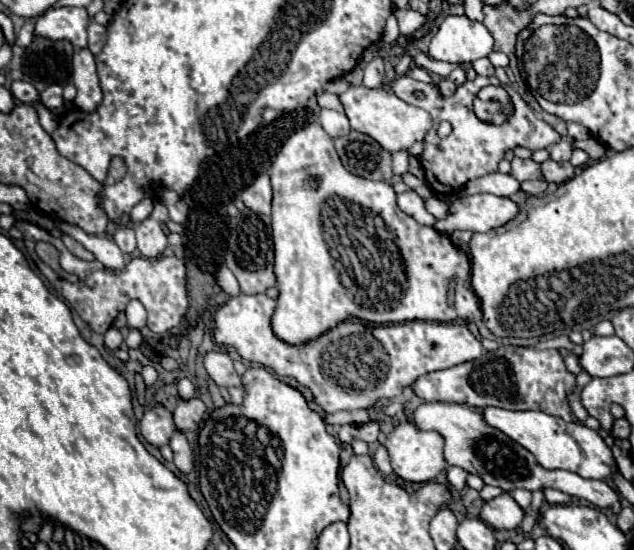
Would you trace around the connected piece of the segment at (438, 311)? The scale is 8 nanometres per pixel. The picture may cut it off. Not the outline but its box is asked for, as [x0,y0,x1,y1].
[271,124,483,344]

